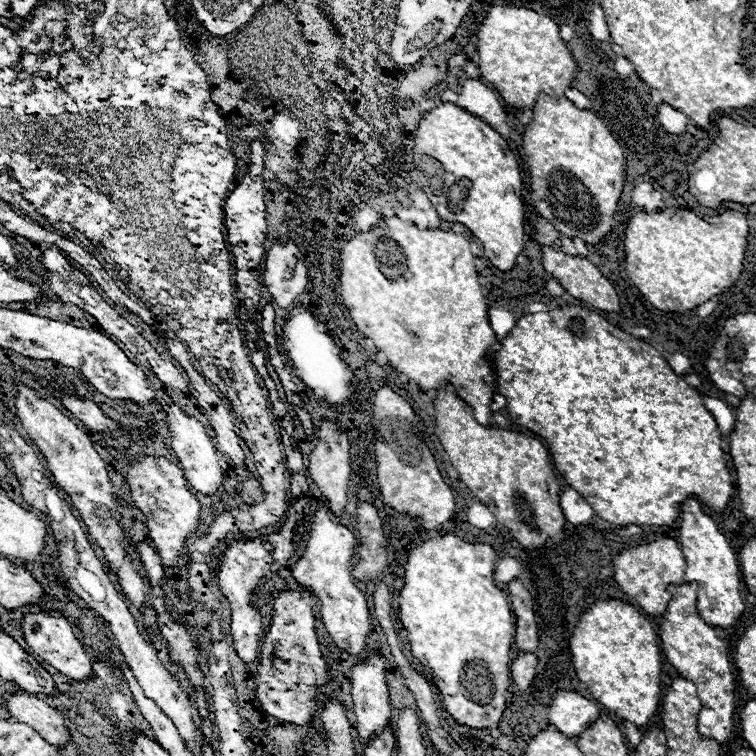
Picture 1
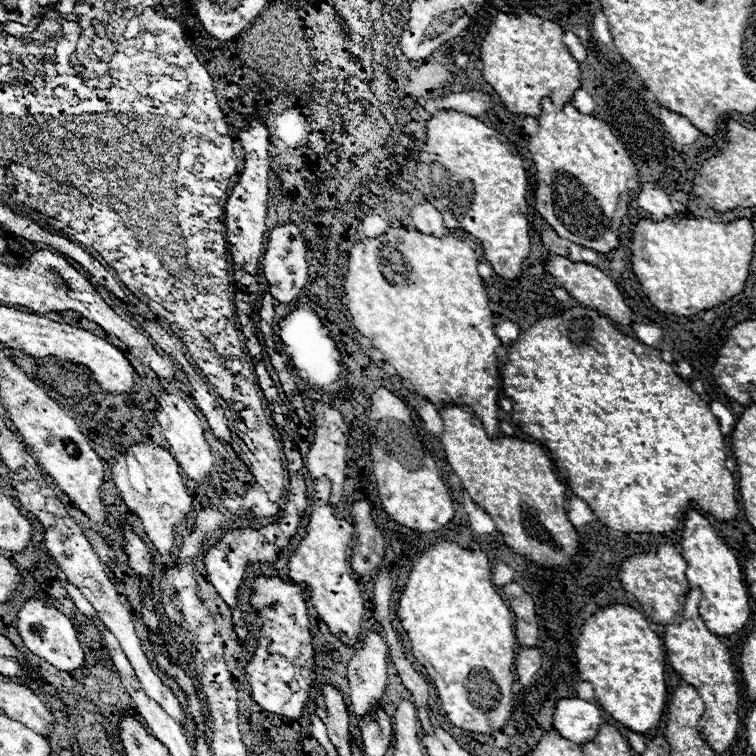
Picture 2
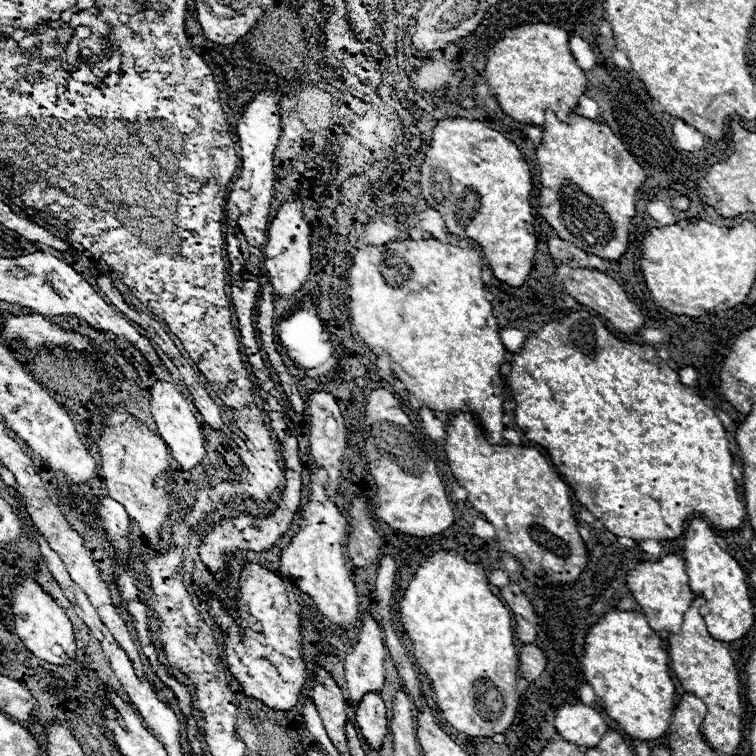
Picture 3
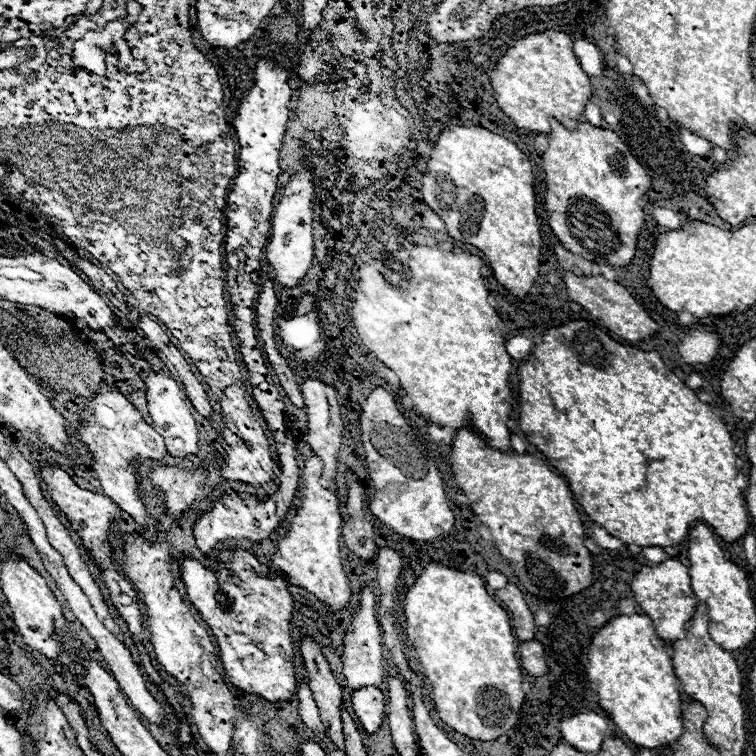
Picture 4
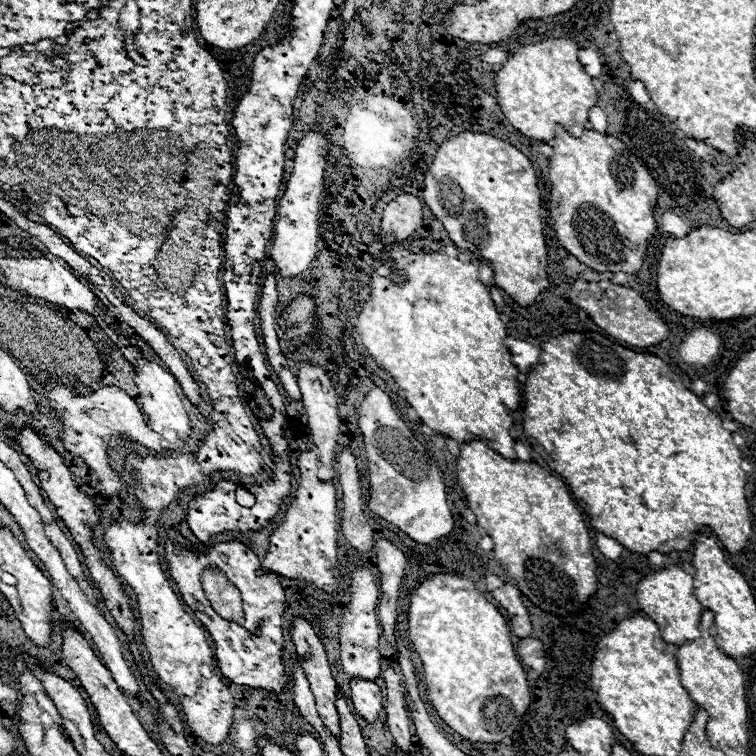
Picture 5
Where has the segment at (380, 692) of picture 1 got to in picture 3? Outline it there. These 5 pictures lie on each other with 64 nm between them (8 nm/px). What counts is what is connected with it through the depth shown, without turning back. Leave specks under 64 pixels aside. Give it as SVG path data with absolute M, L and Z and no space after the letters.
M364 612L352 648L344 658L346 682L352 704L358 704L366 692L380 692L384 686L384 634L376 620Z

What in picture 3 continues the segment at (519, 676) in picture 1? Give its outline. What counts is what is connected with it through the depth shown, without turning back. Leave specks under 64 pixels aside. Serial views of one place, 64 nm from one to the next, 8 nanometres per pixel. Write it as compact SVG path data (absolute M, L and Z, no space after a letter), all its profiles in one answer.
M522 644L518 658L520 658L520 672L530 682L538 680L540 674L546 670L546 656L536 644Z

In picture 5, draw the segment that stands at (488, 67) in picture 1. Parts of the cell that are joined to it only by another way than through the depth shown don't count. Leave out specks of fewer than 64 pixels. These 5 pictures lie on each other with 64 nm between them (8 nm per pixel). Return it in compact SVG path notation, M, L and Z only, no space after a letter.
M548 38L538 44L520 46L504 64L502 70L496 72L496 92L498 92L498 104L508 118L508 122L522 132L526 138L534 142L546 142L550 144L554 140L554 128L562 126L566 132L572 132L572 136L582 136L584 128L588 128L588 110L596 106L598 102L598 90L592 84L592 78L586 74L584 66L578 60L578 44L568 38Z

